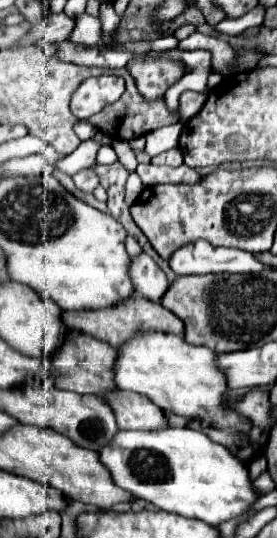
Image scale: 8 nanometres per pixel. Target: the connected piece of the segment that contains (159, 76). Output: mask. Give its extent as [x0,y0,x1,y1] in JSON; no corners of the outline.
[127,56,185,102]

